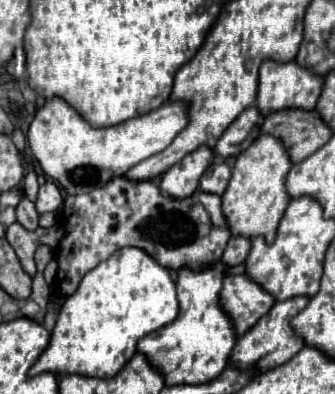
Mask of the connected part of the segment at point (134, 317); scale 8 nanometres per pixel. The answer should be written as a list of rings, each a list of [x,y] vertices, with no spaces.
[[[122,248],[114,252],[110,260],[92,268],[82,278],[78,290],[70,298],[66,298],[60,316],[56,320],[56,326],[50,334],[50,344],[34,362],[34,366],[28,370],[28,376],[52,372],[58,376],[80,374],[88,378],[112,378],[134,356],[136,342],[142,336],[174,322],[176,316],[178,316],[178,300],[170,270],[162,268],[154,258],[146,256],[146,252],[138,248]]]

